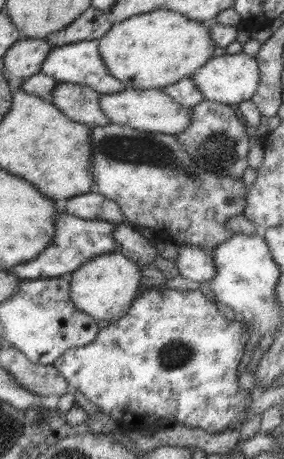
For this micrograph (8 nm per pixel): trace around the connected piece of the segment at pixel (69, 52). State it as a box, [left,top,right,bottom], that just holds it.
[40,40,127,94]

